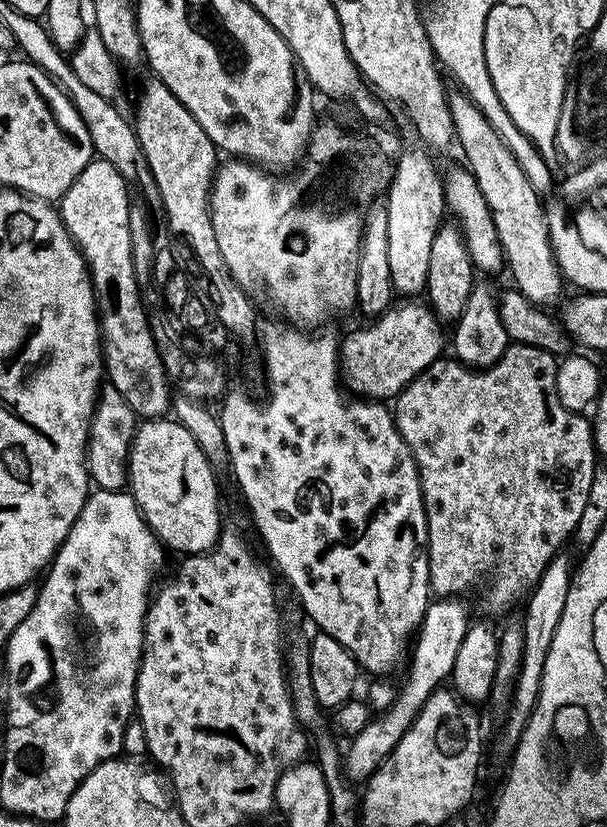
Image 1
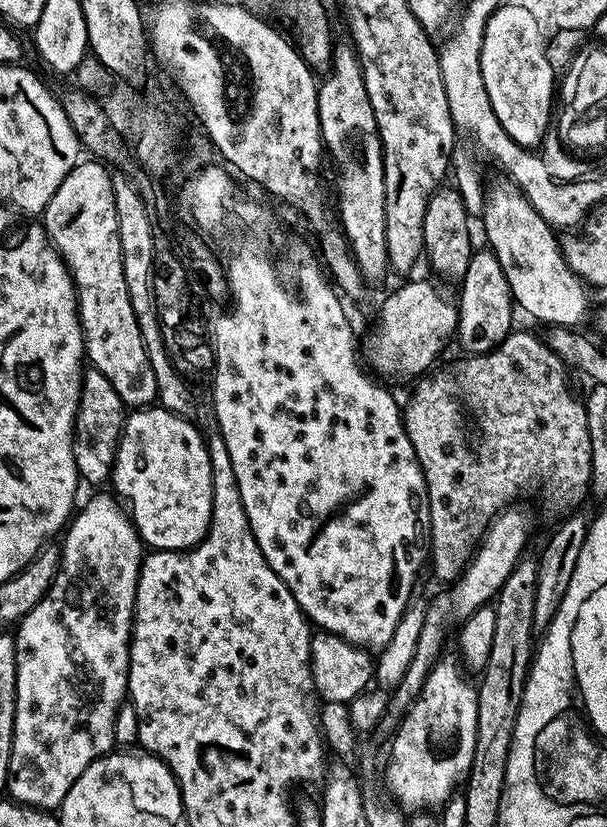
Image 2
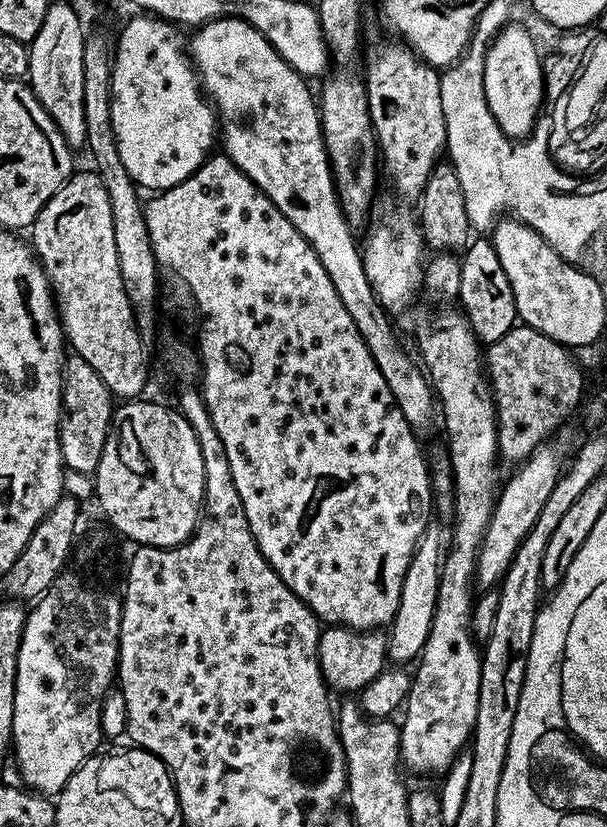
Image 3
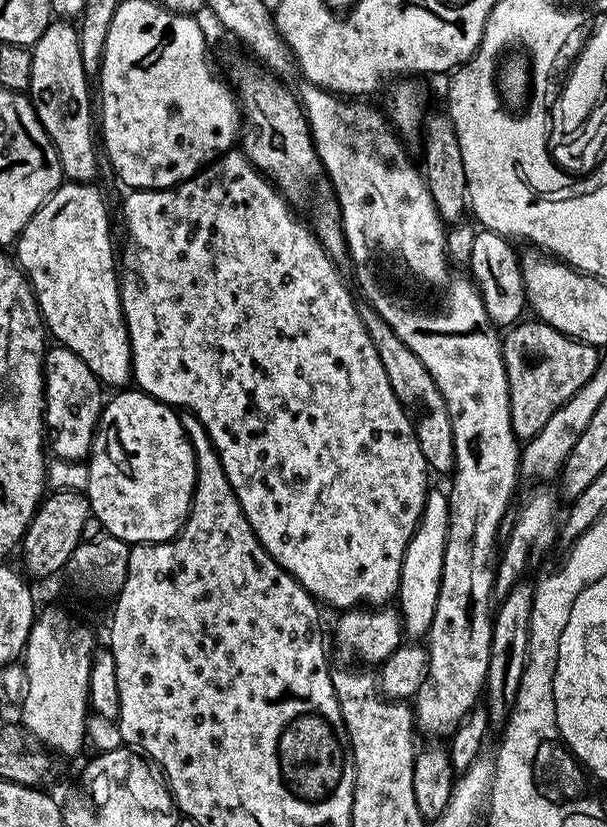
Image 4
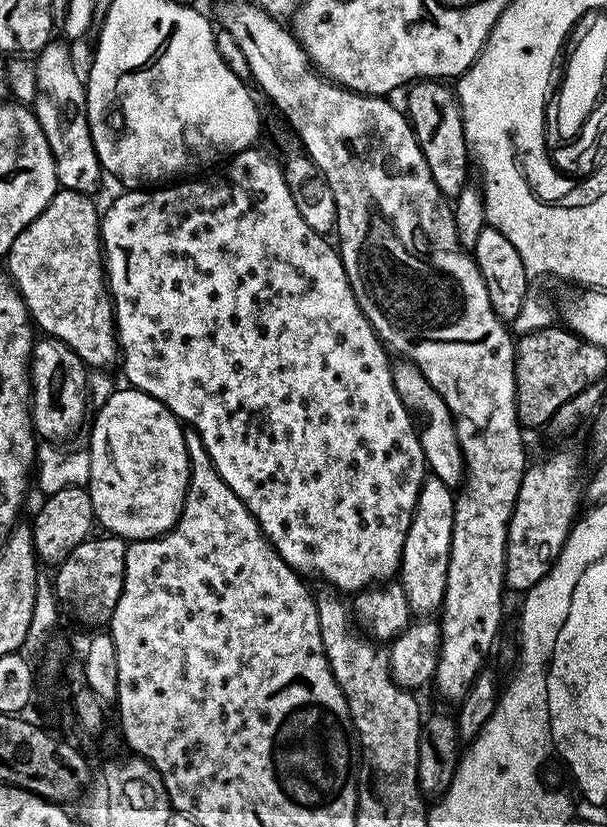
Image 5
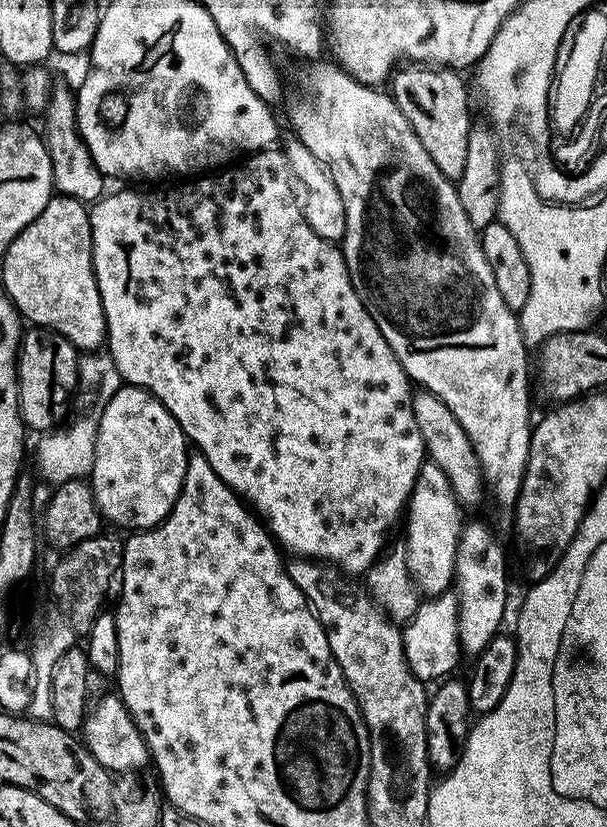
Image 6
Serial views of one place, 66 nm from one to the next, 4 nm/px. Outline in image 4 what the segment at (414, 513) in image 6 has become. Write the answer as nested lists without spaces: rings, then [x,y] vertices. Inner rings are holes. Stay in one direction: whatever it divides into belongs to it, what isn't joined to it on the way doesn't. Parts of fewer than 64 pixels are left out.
[[[431,489],[424,503],[423,514],[403,555],[396,595],[403,633],[411,639],[425,637],[433,622],[438,591],[442,578],[442,561],[445,557],[446,534],[449,533],[449,502],[445,491]]]

